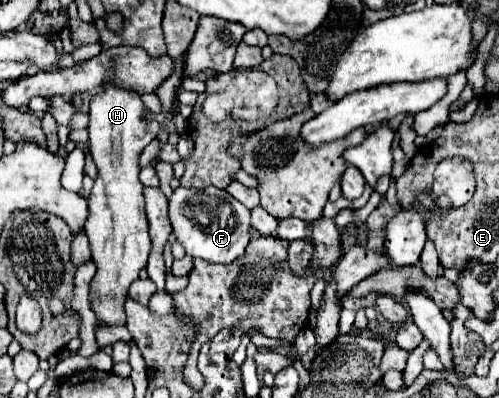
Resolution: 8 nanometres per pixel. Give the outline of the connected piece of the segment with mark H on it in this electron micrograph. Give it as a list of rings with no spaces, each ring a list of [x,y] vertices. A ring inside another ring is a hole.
[[[105,80],[103,90],[91,98],[89,108],[89,150],[97,166],[97,178],[89,196],[89,220],[85,234],[93,248],[93,262],[97,276],[93,278],[93,310],[101,320],[101,326],[125,324],[123,302],[133,280],[139,278],[139,270],[145,268],[151,238],[149,222],[145,216],[143,184],[139,180],[139,156],[147,144],[151,144],[161,124],[145,120],[149,110],[141,102],[141,96],[133,90],[117,88]]]

